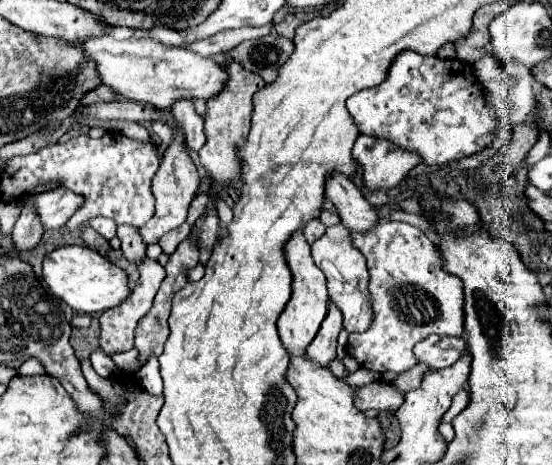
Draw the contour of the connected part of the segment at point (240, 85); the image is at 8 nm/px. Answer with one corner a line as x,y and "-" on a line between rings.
229,63
225,65
225,69
231,79
227,81
227,87
217,97
207,101
207,119
205,119
207,143
199,151
201,165
207,169
207,175
211,175
219,185
223,185
233,177
239,177
241,159
237,155
237,147
247,139
249,133
249,119
253,113
251,99
259,89
265,87
265,81
259,75
245,71
239,63

